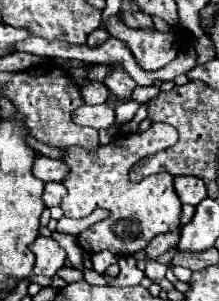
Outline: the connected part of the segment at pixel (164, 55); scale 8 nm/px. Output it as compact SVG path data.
M111 16L105 28L113 38L129 46L137 64L147 72L167 66L185 48L185 42L175 28L171 32L159 32L157 28L129 28L119 16Z

